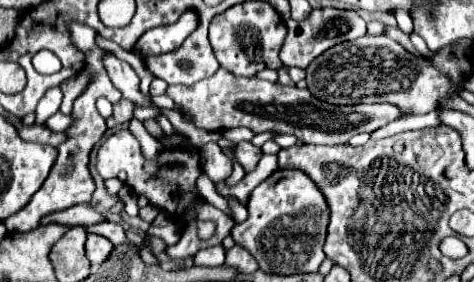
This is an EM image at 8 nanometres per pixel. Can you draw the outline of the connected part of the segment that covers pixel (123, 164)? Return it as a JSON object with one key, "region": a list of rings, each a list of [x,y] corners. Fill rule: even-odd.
{"region":[[[118,130],[114,132],[110,138],[104,140],[104,144],[98,148],[98,154],[96,154],[96,170],[98,174],[106,180],[106,178],[114,178],[120,170],[124,170],[128,174],[126,178],[126,184],[128,188],[132,188],[132,192],[136,196],[146,196],[148,202],[160,210],[164,210],[166,214],[170,214],[174,220],[182,222],[184,224],[184,230],[182,230],[182,240],[174,246],[174,248],[166,248],[168,256],[174,258],[174,260],[186,260],[186,258],[194,258],[194,254],[202,248],[208,248],[208,246],[218,246],[222,244],[222,240],[230,234],[232,230],[232,224],[230,220],[218,212],[212,204],[206,204],[200,194],[198,194],[198,186],[196,186],[196,180],[202,172],[200,168],[200,160],[198,158],[188,158],[188,154],[182,154],[178,148],[166,148],[160,152],[160,156],[156,156],[156,160],[148,160],[142,156],[140,152],[140,144],[138,140],[130,134],[130,130]],[[192,214],[194,218],[190,222],[184,222],[184,216]],[[200,220],[214,220],[218,224],[216,228],[216,234],[212,240],[204,242],[198,238],[198,232],[196,232],[196,222]]]}

